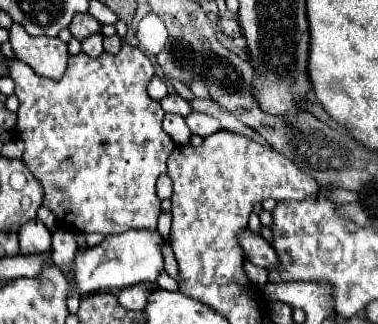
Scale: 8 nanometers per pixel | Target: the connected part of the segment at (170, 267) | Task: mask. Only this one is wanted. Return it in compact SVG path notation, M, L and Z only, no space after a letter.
M165 246L163 248L163 256L165 256L165 272L179 282L179 266L177 266L177 260L175 260L175 254L171 250L171 246Z

